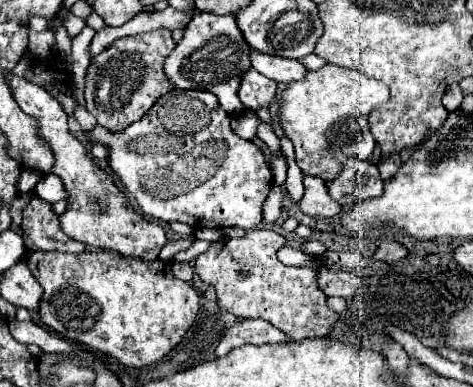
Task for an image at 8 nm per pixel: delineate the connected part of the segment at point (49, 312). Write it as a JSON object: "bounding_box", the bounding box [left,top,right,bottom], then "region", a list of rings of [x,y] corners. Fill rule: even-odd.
{"bounding_box":[27,251,199,367],"region":[[[33,251],[27,265],[39,285],[43,287],[43,301],[39,309],[41,321],[61,333],[65,339],[87,345],[91,351],[115,357],[125,367],[147,367],[159,363],[177,343],[183,341],[185,333],[193,325],[199,311],[197,291],[173,277],[169,263],[163,261],[143,261],[121,257],[113,251],[83,251],[83,253],[59,253],[59,251]]]}

